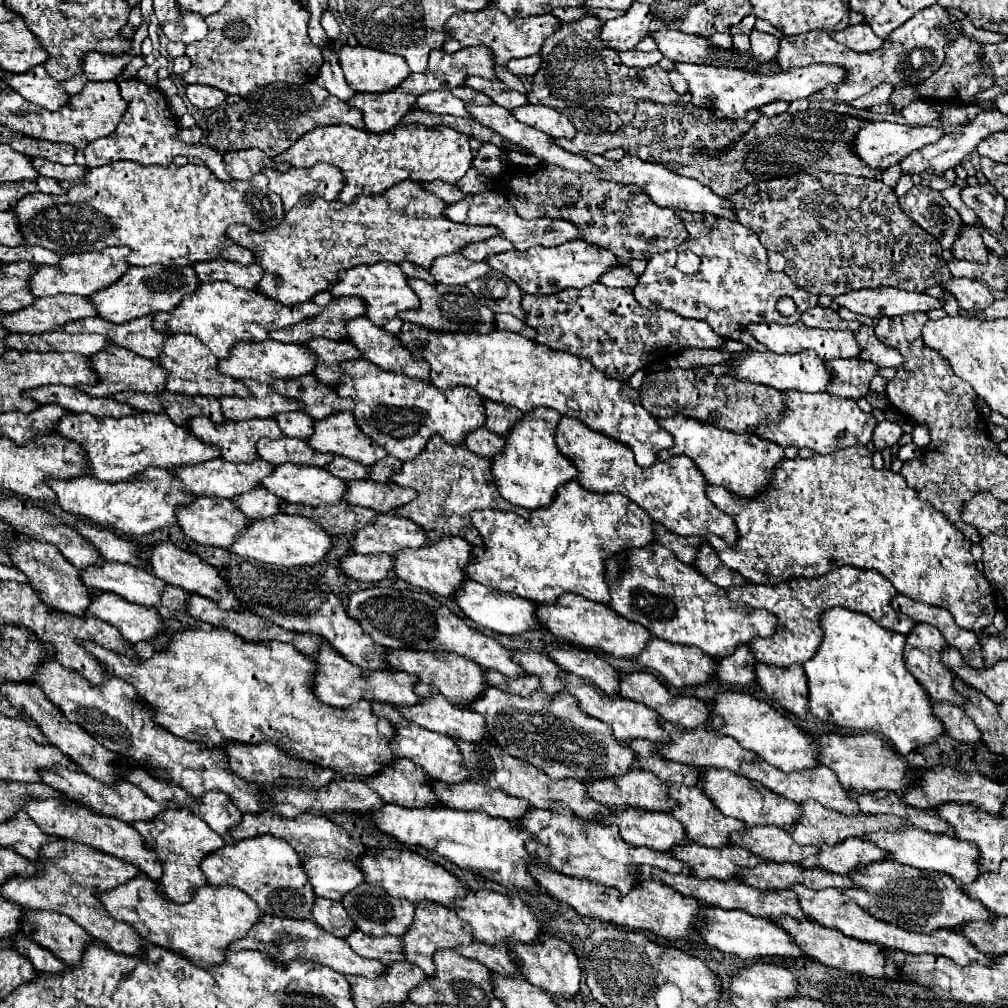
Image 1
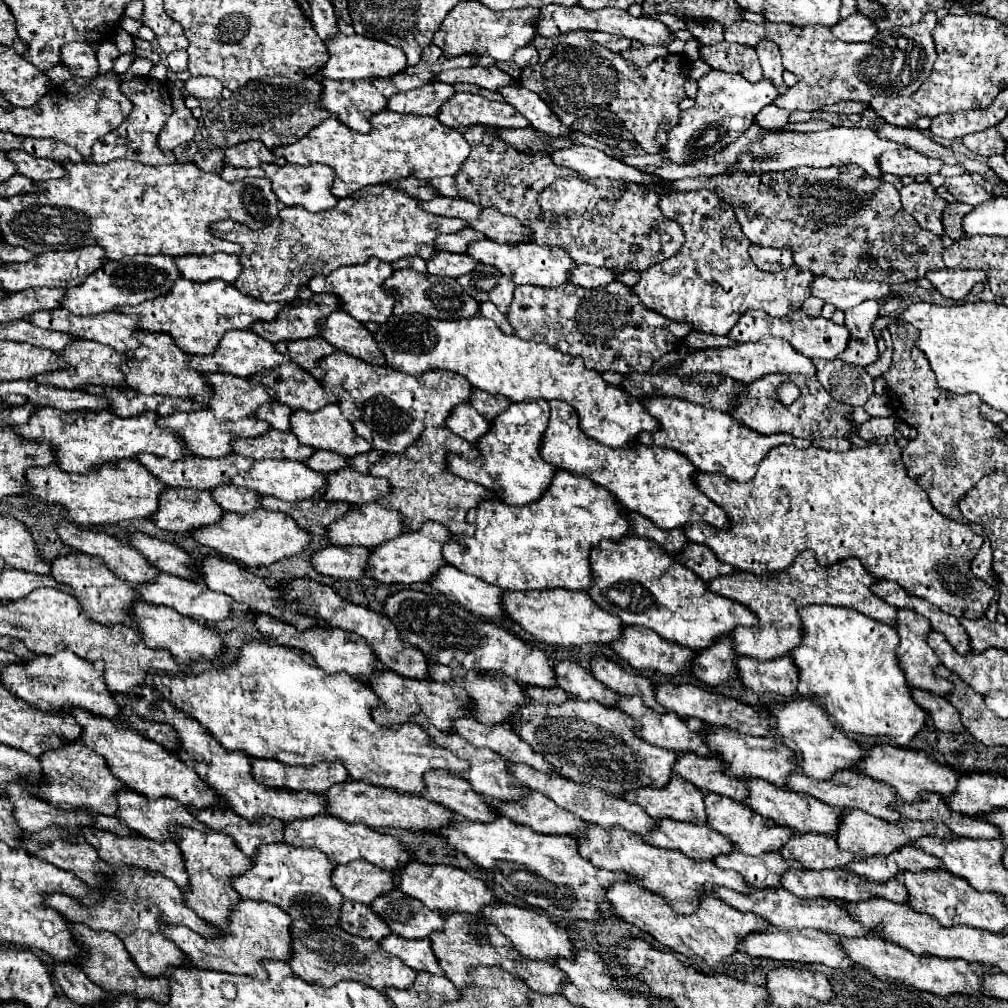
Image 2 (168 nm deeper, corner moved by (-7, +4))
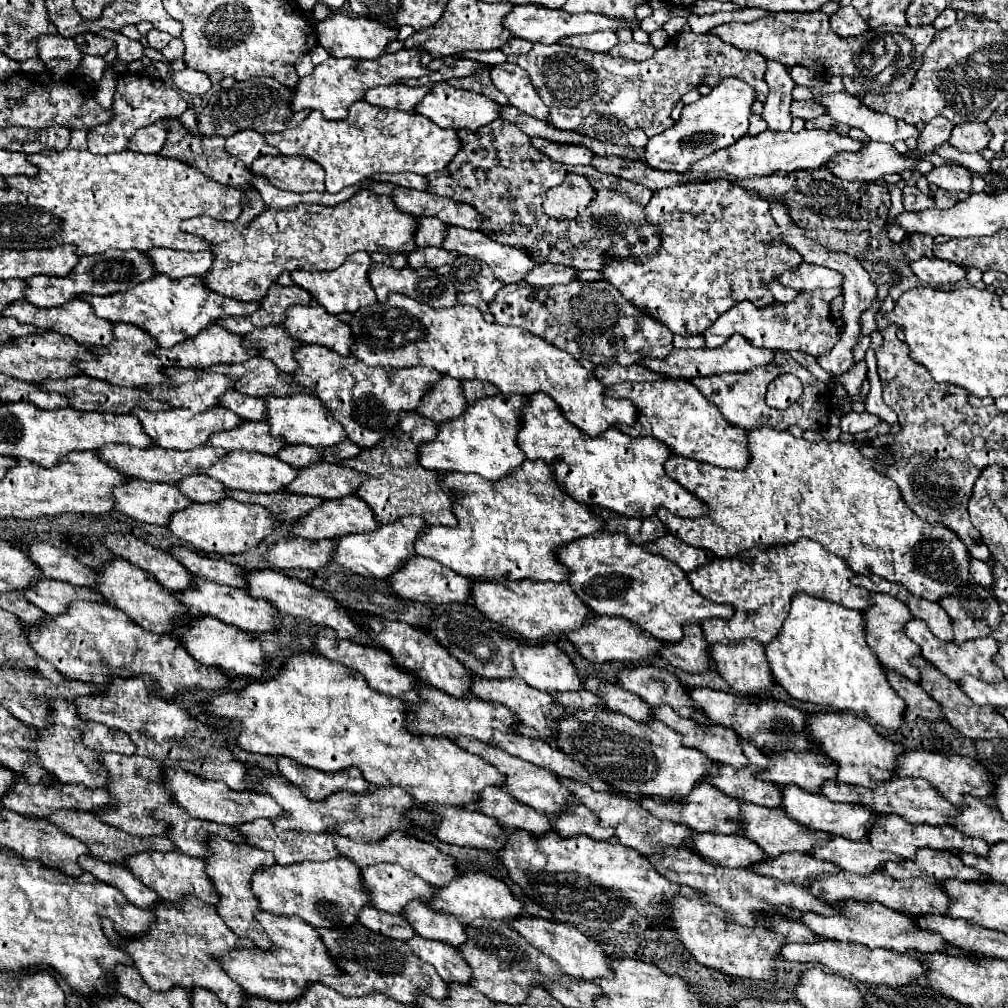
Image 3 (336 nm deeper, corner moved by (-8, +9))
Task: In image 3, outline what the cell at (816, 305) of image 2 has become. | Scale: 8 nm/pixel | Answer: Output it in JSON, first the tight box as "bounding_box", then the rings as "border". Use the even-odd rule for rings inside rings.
{"bounding_box":[768,281,798,303],"border":[[[778,281],[768,283],[768,291],[770,291],[770,293],[774,295],[774,299],[776,299],[776,301],[780,301],[780,303],[788,303],[788,301],[792,301],[792,299],[798,295],[794,289],[784,287],[784,285],[780,285]]]}

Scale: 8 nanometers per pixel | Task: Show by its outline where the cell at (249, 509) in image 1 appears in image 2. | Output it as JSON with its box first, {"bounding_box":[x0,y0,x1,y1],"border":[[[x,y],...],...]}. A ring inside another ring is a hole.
{"bounding_box":[211,484,263,514],"border":[[[231,484],[217,486],[215,490],[211,490],[211,494],[221,508],[225,508],[227,512],[237,512],[237,514],[247,514],[251,510],[261,508],[261,498],[263,498],[261,494],[255,494],[253,490],[243,490]]]}

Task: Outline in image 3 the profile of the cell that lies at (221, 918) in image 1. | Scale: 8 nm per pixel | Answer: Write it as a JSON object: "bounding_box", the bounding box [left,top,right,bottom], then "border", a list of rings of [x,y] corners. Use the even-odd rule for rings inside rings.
{"bounding_box":[222,911,340,1001],"border":[[[258,911],[256,921],[274,941],[274,949],[232,949],[222,961],[226,973],[234,981],[238,981],[250,995],[270,1001],[296,1001],[300,999],[300,995],[304,995],[302,991],[308,985],[320,983],[326,975],[340,975],[340,967],[332,963],[332,957],[322,943],[320,933],[308,923],[300,921],[300,917],[272,917],[272,913],[268,911]]]}

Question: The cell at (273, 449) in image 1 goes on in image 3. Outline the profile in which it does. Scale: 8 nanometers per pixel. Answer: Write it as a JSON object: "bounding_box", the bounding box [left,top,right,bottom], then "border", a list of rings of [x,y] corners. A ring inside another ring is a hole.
{"bounding_box":[208,421,286,455],"border":[[[242,421],[236,429],[214,433],[208,439],[208,445],[222,447],[226,451],[242,449],[242,451],[256,451],[264,455],[276,455],[278,449],[286,447],[282,439],[270,435],[270,429],[264,421]]]}

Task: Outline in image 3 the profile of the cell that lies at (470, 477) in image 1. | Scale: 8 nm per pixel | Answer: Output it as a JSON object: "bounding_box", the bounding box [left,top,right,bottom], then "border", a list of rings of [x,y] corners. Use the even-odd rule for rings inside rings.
{"bounding_box":[340,413,456,525],"border":[[[400,413],[400,425],[396,425],[396,429],[392,429],[392,433],[388,433],[380,445],[362,449],[362,453],[356,457],[340,463],[368,475],[360,489],[356,489],[356,495],[372,509],[378,523],[390,523],[404,515],[420,515],[428,525],[456,525],[456,517],[452,513],[452,493],[440,487],[440,475],[436,471],[428,471],[418,463],[418,445],[432,441],[434,437],[434,421],[420,417],[418,413]]]}

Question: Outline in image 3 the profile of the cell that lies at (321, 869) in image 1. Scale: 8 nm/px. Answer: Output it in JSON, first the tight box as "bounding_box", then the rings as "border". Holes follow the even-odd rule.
{"bounding_box":[362,865,436,915],"border":[[[370,865],[362,871],[362,877],[370,889],[372,905],[392,915],[402,915],[412,899],[428,903],[436,893],[432,885],[420,881],[420,877],[406,869],[400,869],[400,865]]]}

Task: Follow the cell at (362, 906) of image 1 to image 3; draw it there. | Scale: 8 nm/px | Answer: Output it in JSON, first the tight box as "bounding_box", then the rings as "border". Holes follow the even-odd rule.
{"bounding_box":[404,901,468,947],"border":[[[410,901],[406,909],[408,911],[404,913],[404,917],[408,919],[408,923],[414,927],[418,935],[426,939],[446,941],[454,947],[460,947],[464,945],[464,941],[468,941],[464,923],[458,917],[448,917],[446,913],[432,911],[428,905],[420,901]]]}

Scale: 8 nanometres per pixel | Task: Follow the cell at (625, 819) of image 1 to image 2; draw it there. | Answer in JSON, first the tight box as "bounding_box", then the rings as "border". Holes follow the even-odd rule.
{"bounding_box":[641,818,733,860],"border":[[[661,818],[657,822],[659,826],[655,826],[655,830],[641,836],[647,844],[675,848],[695,860],[713,860],[715,856],[729,854],[733,850],[731,840],[707,824],[691,826],[689,822],[671,822],[671,818]]]}

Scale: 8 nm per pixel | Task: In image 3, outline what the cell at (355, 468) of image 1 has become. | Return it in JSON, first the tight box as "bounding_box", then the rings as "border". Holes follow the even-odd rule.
{"bounding_box":[276,445,322,469],"border":[[[288,445],[288,447],[282,447],[276,453],[276,457],[280,457],[280,461],[284,461],[296,469],[302,469],[302,467],[308,467],[312,463],[322,461],[322,451],[312,449],[308,445]]]}

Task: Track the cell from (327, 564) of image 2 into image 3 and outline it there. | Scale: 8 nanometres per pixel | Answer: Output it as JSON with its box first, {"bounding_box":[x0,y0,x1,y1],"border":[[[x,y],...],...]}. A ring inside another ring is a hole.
{"bounding_box":[264,539,336,569],"border":[[[280,539],[274,543],[264,561],[268,561],[274,569],[320,569],[332,559],[336,541],[322,539],[322,541],[306,541],[306,539]]]}

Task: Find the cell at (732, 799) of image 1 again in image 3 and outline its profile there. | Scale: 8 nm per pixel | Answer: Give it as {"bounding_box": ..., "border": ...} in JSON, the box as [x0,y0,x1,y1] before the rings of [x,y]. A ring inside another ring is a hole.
{"bounding_box":[782,785,874,841],"border":[[[788,785],[782,791],[782,809],[792,817],[794,821],[800,821],[808,829],[814,831],[826,831],[832,835],[846,837],[850,841],[862,841],[868,837],[868,829],[872,829],[874,813],[870,809],[862,809],[862,805],[850,805],[850,803],[832,803],[822,795],[812,795],[804,789],[796,789],[796,785]]]}

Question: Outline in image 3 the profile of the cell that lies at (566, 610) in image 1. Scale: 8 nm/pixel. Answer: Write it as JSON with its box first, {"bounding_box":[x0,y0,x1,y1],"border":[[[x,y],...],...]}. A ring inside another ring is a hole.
{"bounding_box":[470,579,592,639],"border":[[[524,579],[524,581],[474,581],[472,583],[472,595],[470,595],[470,605],[474,609],[478,609],[484,617],[488,617],[492,623],[504,625],[516,633],[520,633],[526,639],[542,639],[548,635],[558,635],[562,631],[572,631],[572,629],[580,629],[584,619],[592,613],[584,603],[580,603],[580,599],[576,597],[576,593],[572,591],[572,587],[564,581],[564,583],[536,583],[532,579]]]}

